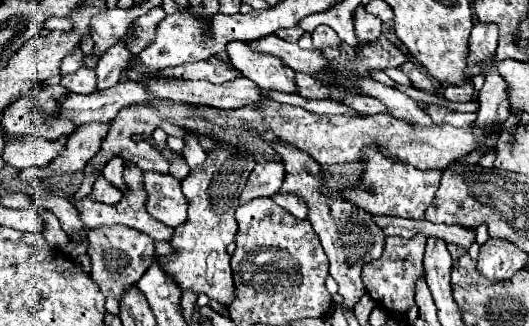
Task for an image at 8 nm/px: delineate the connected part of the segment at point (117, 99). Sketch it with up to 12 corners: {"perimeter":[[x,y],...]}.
{"perimeter":[[120,82],[92,96],[68,94],[60,108],[76,126],[110,122],[148,100],[144,84]]}

